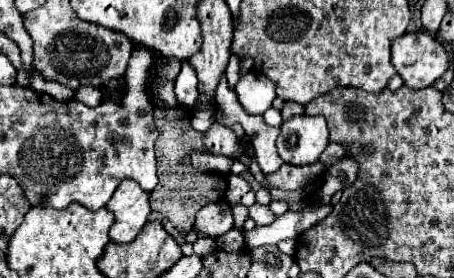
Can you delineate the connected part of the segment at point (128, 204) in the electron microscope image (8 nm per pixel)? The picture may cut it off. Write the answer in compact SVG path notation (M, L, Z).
M126 178L106 204L114 214L110 240L126 244L138 236L150 214L150 192L142 190L138 182Z

